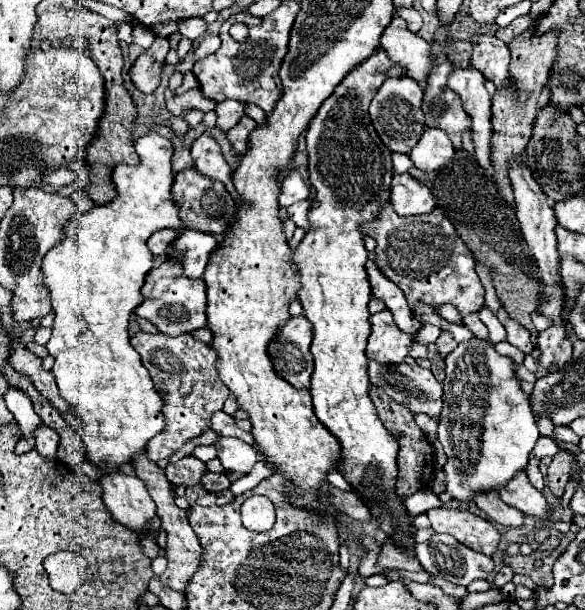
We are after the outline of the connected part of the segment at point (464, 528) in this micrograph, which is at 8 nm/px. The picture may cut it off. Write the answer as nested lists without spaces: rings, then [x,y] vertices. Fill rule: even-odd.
[[[430,509],[428,519],[436,533],[448,533],[456,537],[462,545],[468,545],[472,551],[492,557],[498,549],[498,543],[500,543],[498,529],[490,521],[470,511]]]

